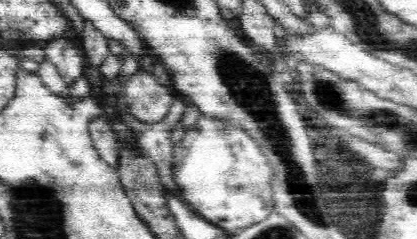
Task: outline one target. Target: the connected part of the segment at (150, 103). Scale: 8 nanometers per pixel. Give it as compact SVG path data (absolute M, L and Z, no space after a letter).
M141 67L129 77L123 92L130 114L149 125L166 115L175 94L159 84L152 73Z

